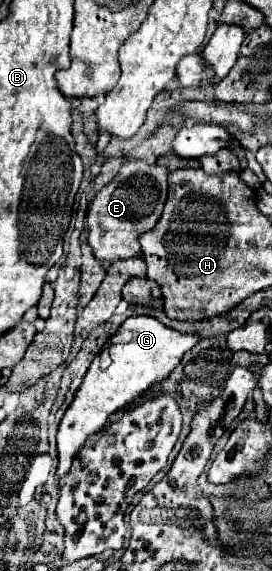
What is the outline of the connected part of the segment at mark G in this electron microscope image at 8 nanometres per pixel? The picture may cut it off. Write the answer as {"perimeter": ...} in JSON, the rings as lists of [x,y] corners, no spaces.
{"perimeter":[[[150,316],[128,318],[104,344],[102,352],[90,364],[70,408],[66,410],[60,428],[58,428],[58,476],[64,476],[70,466],[74,454],[82,448],[88,436],[100,432],[116,410],[134,402],[144,390],[162,382],[172,368],[182,360],[184,352],[188,352],[200,338],[194,334],[180,334],[172,328],[166,328],[158,320]]]}

